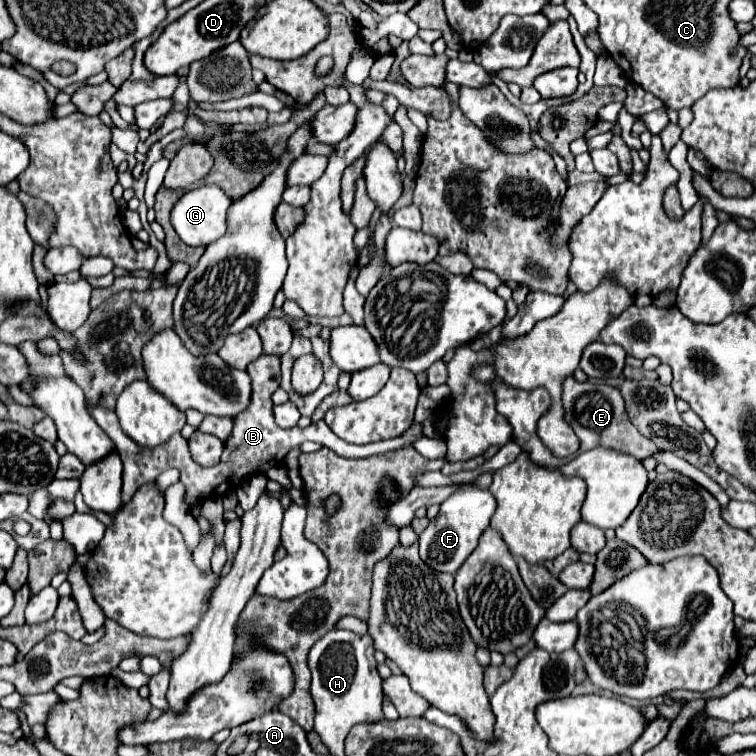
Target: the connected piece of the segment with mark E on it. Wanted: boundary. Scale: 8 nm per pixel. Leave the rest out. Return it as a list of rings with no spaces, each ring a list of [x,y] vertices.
[[[567,377],[563,381],[561,401],[563,401],[563,409],[565,409],[565,419],[581,441],[579,453],[595,449],[595,447],[609,447],[609,449],[629,453],[629,455],[637,457],[639,461],[643,461],[661,451],[659,447],[655,447],[655,443],[651,443],[651,439],[643,437],[633,427],[633,423],[629,421],[629,415],[625,411],[623,397],[615,387],[611,387],[607,383],[591,383],[591,381],[579,383],[579,381],[575,381],[575,377]]]

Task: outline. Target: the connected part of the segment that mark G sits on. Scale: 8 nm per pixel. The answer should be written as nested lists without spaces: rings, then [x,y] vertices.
[[[203,185],[199,189],[191,189],[187,191],[173,207],[171,211],[171,223],[177,231],[177,235],[181,237],[183,243],[193,245],[193,247],[205,247],[209,243],[213,243],[215,239],[219,239],[225,231],[227,231],[227,209],[231,207],[233,199],[227,197],[221,187],[215,185]]]

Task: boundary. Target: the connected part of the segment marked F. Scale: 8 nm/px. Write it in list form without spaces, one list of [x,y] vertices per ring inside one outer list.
[[[469,483],[459,487],[459,491],[451,495],[451,499],[445,499],[441,503],[439,515],[419,535],[419,555],[423,563],[427,563],[435,571],[455,573],[477,547],[477,541],[481,533],[489,527],[489,519],[493,517],[493,513],[495,513],[495,497],[491,491],[471,487]]]

